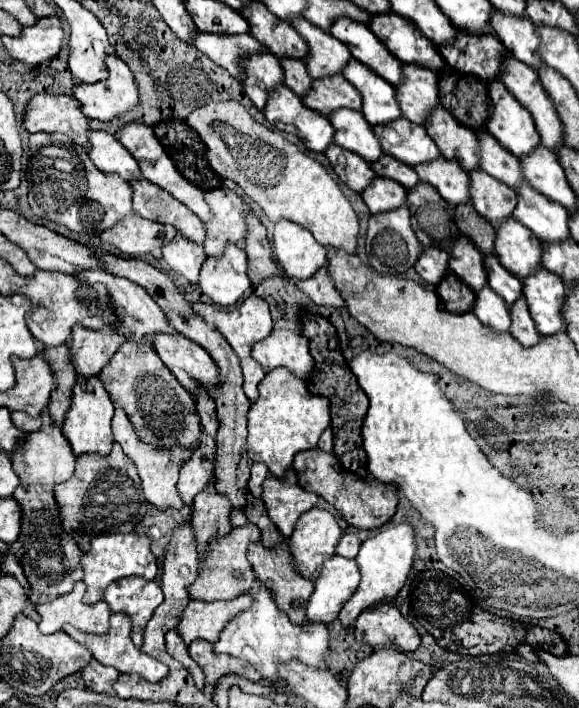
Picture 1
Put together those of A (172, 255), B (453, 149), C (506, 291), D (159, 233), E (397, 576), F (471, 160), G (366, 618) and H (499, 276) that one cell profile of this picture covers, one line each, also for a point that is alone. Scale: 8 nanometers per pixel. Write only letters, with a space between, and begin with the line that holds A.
A
B F
C H
D
E
G

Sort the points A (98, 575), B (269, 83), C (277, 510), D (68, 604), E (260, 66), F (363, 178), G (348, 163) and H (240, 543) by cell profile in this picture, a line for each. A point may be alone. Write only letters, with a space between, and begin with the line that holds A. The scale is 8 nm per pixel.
A
B E
C
D
F G
H

